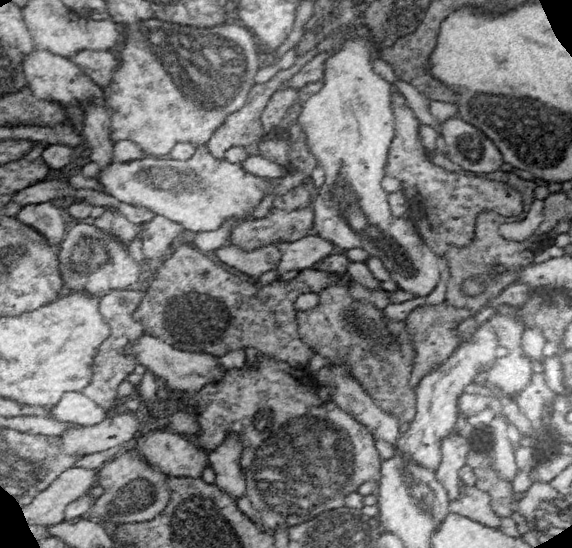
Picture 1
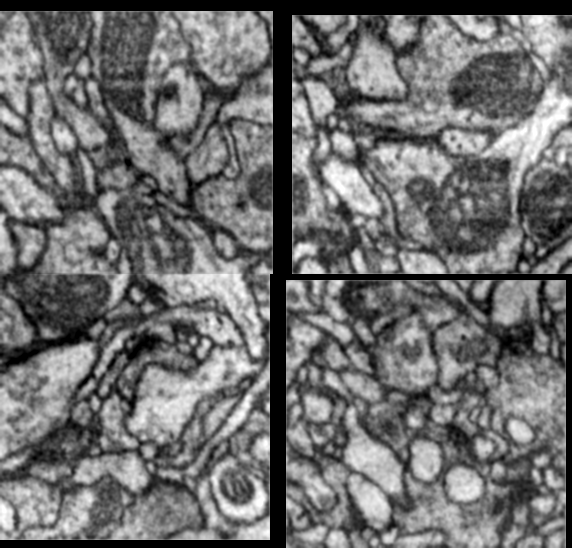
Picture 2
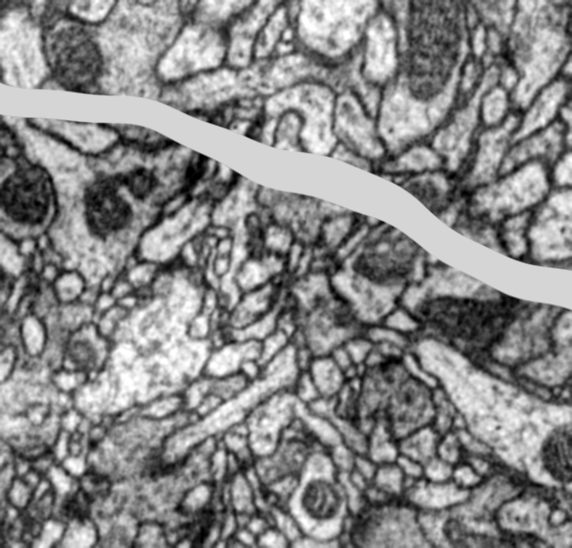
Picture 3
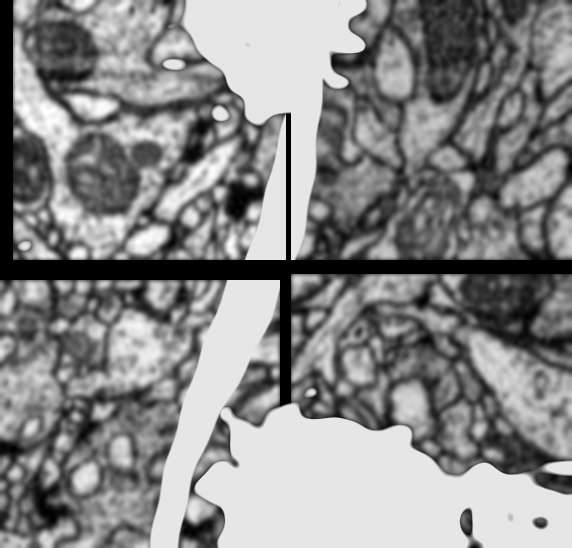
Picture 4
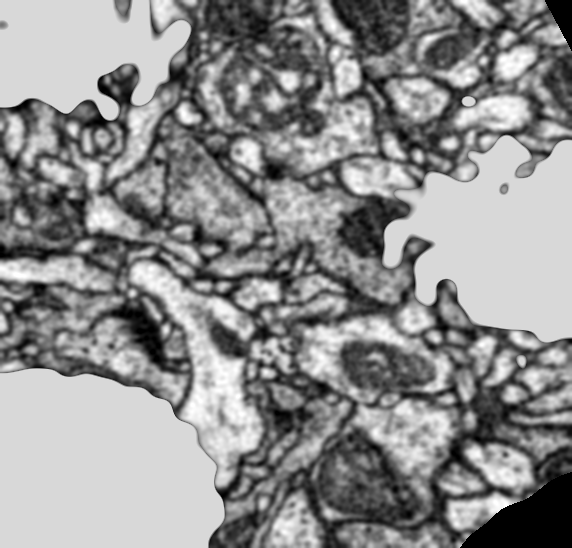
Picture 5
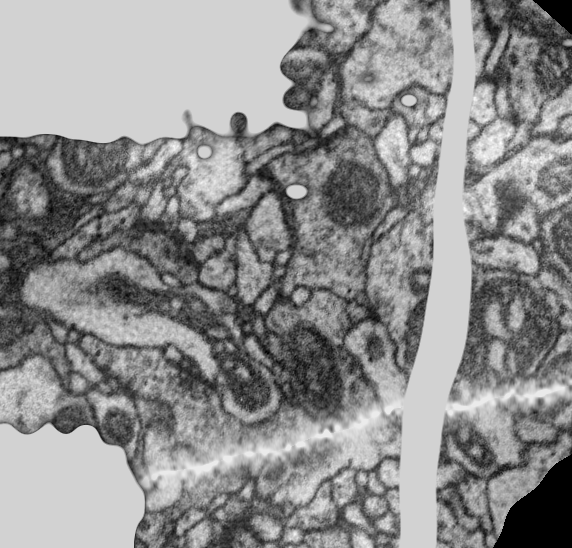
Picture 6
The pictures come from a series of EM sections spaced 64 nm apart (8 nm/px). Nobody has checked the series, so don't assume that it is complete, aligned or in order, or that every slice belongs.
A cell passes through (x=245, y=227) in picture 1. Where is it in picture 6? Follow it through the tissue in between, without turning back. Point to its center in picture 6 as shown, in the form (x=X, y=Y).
(x=217, y=273)

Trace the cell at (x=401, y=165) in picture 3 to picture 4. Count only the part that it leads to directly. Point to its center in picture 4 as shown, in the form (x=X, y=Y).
(x=449, y=158)

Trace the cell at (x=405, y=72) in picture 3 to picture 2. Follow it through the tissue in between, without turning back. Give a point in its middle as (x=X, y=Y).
(x=133, y=39)

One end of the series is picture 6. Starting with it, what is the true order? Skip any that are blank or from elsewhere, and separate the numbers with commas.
6, 1, 5, 2, 4, 3

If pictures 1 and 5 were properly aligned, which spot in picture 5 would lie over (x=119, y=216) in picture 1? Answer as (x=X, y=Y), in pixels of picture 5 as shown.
(x=452, y=335)

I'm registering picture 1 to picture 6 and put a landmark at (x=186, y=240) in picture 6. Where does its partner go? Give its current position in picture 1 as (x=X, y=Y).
(x=273, y=186)

